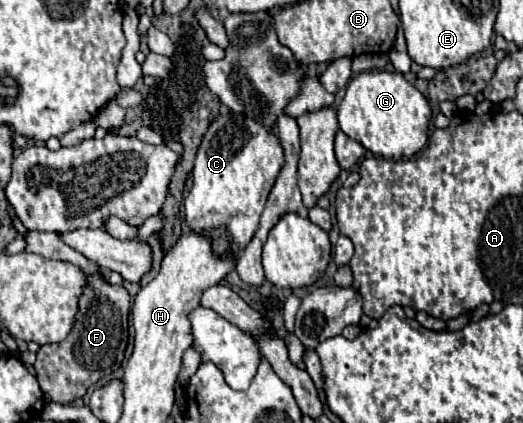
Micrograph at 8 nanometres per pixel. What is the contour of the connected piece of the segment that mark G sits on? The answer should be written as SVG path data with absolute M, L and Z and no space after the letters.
M398 71L358 73L350 81L346 97L338 107L340 129L350 139L362 143L368 151L382 155L384 159L402 159L418 153L428 141L430 117L432 111L426 97Z

